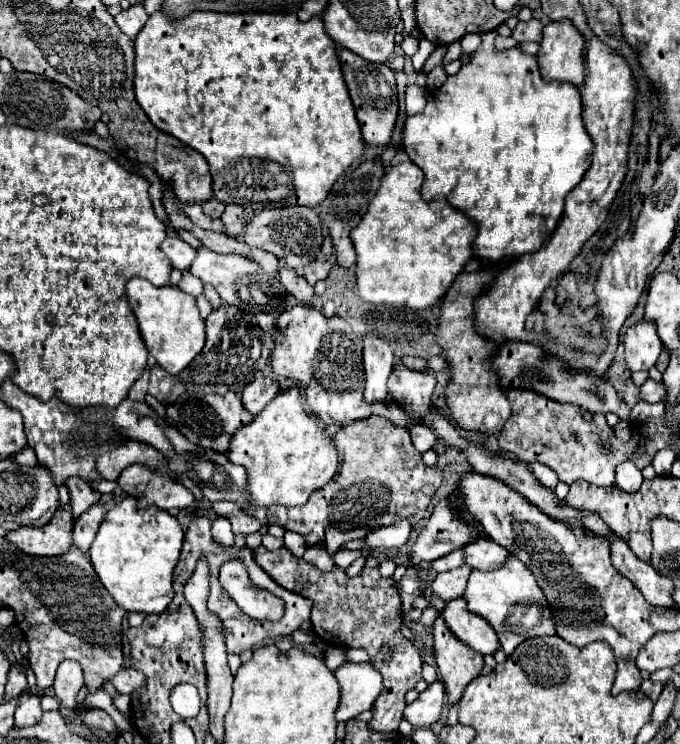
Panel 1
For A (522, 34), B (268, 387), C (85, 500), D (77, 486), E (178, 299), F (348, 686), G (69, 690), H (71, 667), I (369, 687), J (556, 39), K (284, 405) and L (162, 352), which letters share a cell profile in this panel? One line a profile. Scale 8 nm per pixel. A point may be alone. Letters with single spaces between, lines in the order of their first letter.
A
B
C D
E L
F I
G H
J
K

